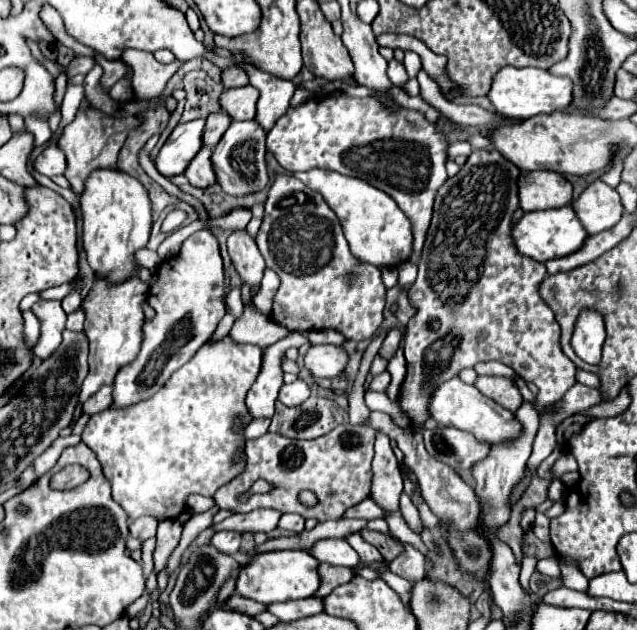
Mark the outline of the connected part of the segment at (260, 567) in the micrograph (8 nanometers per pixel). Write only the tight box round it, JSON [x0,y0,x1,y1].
[237,550,321,604]

